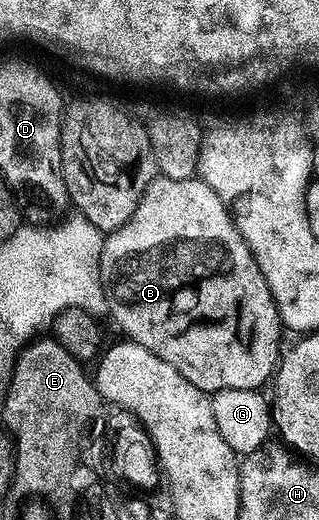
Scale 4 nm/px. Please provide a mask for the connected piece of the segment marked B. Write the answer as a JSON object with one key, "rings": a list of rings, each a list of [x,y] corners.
{"rings":[[[159,174],[150,185],[147,183],[132,218],[128,218],[128,222],[124,222],[124,226],[120,226],[115,232],[105,233],[98,259],[98,277],[106,295],[109,319],[114,319],[122,327],[121,335],[125,339],[152,350],[152,354],[164,358],[168,366],[176,366],[176,370],[180,370],[180,374],[184,374],[184,378],[188,378],[188,382],[192,382],[192,386],[196,386],[200,391],[213,394],[222,390],[248,390],[250,388],[258,390],[263,387],[261,384],[266,379],[267,383],[275,375],[280,363],[278,347],[282,344],[284,329],[282,320],[274,308],[272,290],[266,284],[264,274],[258,269],[252,250],[244,242],[240,230],[235,226],[226,203],[216,194],[216,190],[212,190],[212,186],[208,186],[200,178],[177,180],[171,176]]]}

